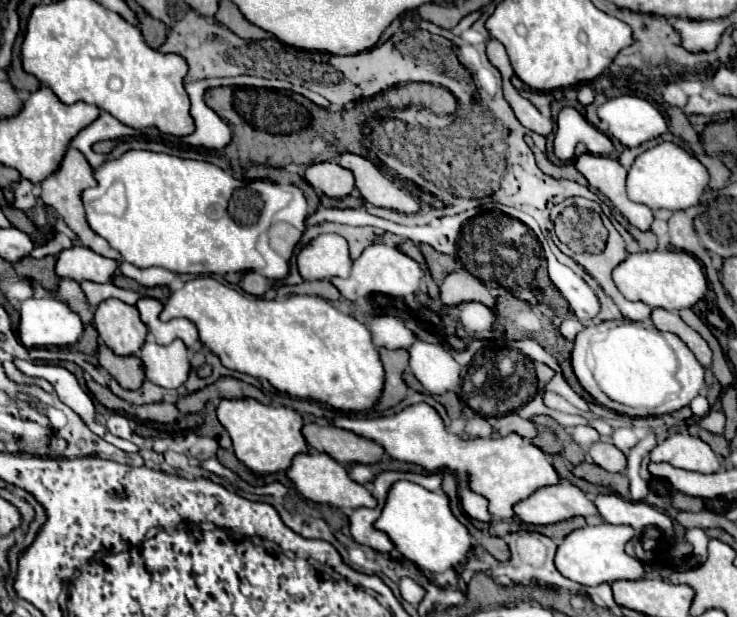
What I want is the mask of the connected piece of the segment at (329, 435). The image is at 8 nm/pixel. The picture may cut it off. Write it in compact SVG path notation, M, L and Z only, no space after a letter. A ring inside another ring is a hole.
M304 424L302 434L312 450L326 452L340 464L352 464L352 462L372 464L378 462L384 452L384 448L378 446L376 442L334 426Z

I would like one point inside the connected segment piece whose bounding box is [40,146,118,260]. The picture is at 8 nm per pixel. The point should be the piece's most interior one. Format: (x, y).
(61, 190)

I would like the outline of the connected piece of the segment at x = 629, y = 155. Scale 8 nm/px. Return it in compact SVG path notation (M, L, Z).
M650 140L650 142L644 142L644 144L638 146L638 148L624 148L624 152L620 154L620 164L622 164L624 168L630 168L632 162L634 162L634 158L636 158L640 152L652 148L654 144L656 144L656 140Z

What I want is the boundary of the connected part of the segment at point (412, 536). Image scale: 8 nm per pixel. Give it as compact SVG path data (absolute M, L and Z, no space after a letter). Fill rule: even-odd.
M398 480L392 484L374 528L384 532L394 544L394 550L408 562L416 564L422 572L440 574L454 568L464 562L472 550L472 536L452 514L448 496L444 492L430 492L408 480Z

